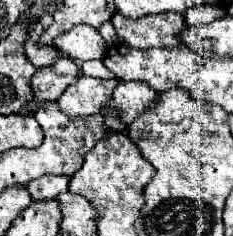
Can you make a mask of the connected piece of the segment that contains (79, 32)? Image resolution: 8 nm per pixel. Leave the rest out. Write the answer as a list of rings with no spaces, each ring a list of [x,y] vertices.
[[[76,26],[72,32],[66,32],[64,36],[58,36],[52,46],[72,60],[102,60],[106,54],[106,40],[100,36],[96,28]]]

